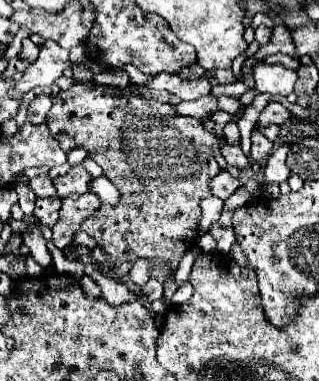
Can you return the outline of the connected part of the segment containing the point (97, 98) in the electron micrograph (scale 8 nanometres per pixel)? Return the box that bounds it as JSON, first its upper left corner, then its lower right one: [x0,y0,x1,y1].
[48,82,224,282]

